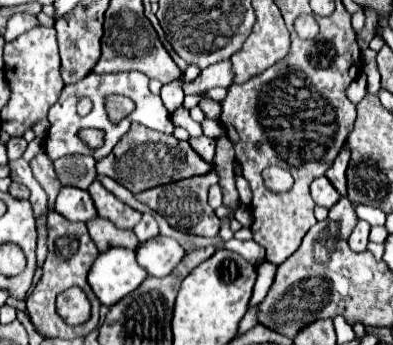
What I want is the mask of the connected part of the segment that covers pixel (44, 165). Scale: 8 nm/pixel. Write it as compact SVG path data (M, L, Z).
M40 153L40 155L36 155L30 161L30 167L32 167L34 177L40 181L40 185L48 193L48 209L54 211L54 201L56 201L56 195L58 195L58 191L60 191L62 185L58 181L56 173L54 173L54 165L52 165L50 157L46 153Z

